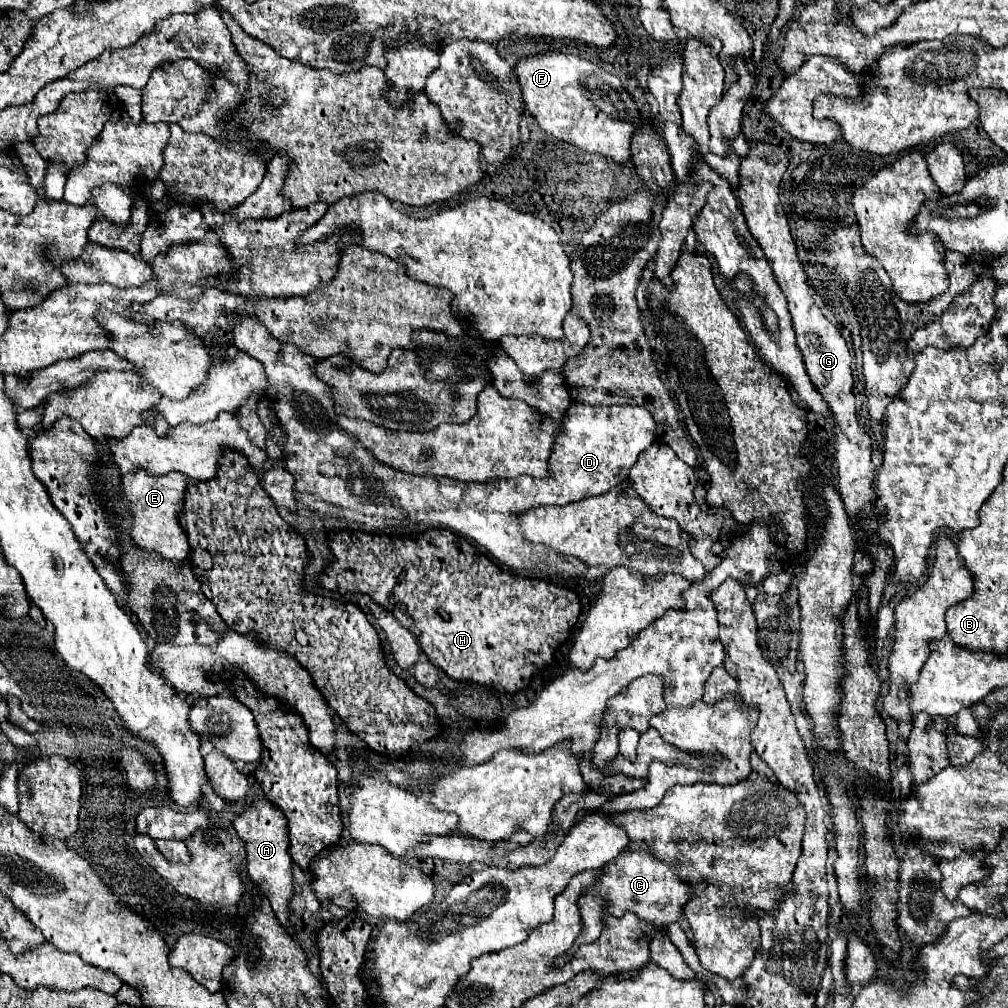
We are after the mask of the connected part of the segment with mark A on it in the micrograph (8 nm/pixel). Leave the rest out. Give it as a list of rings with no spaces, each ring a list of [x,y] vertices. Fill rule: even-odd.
[[[256,797],[248,809],[244,809],[234,821],[232,827],[236,835],[244,841],[246,845],[246,873],[252,881],[258,883],[260,895],[268,897],[276,917],[284,927],[288,927],[290,935],[296,937],[290,921],[288,921],[288,905],[292,897],[292,859],[288,853],[288,827],[286,827],[286,817],[282,811],[270,803],[266,797]]]

